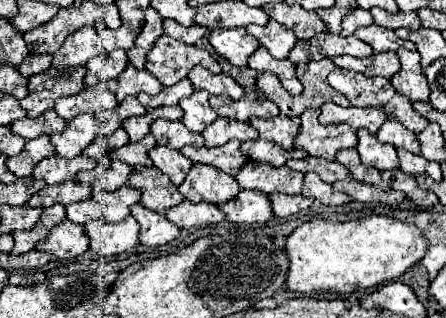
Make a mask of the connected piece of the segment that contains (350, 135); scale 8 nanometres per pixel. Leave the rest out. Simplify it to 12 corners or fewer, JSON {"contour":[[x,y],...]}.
{"contour":[[318,110],[300,116],[296,148],[334,160],[338,150],[356,148],[348,124],[324,126]]}

